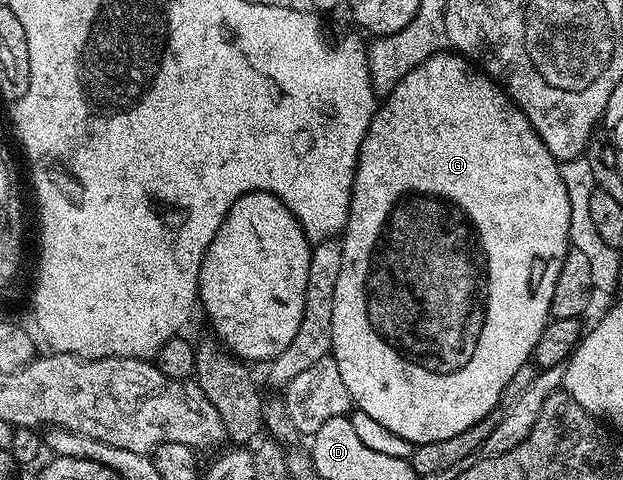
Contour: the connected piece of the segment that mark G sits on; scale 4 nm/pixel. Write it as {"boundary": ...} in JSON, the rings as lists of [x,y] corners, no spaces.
{"boundary":[[[453,51],[436,53],[434,57],[429,57],[423,63],[419,63],[419,67],[407,71],[407,75],[403,75],[403,79],[399,79],[399,83],[392,89],[389,96],[378,104],[377,114],[371,119],[369,130],[357,156],[357,174],[353,180],[349,218],[339,241],[342,249],[342,271],[339,272],[338,282],[335,283],[334,307],[331,310],[331,356],[338,364],[340,378],[343,379],[344,386],[347,387],[347,394],[350,395],[352,404],[367,415],[371,415],[371,419],[383,423],[383,427],[387,427],[387,431],[395,431],[395,435],[407,439],[414,447],[423,443],[435,443],[443,439],[451,439],[455,435],[467,431],[467,427],[484,422],[484,417],[496,407],[497,400],[502,400],[511,375],[515,375],[515,371],[519,371],[519,367],[526,365],[532,358],[535,343],[539,343],[539,335],[551,320],[549,316],[551,294],[555,292],[555,279],[559,279],[559,267],[563,263],[565,254],[571,248],[569,244],[570,227],[571,203],[567,199],[567,187],[563,187],[560,164],[557,158],[551,155],[551,151],[547,151],[547,147],[539,139],[539,135],[531,127],[531,123],[525,118],[523,111],[509,98],[509,94],[505,92],[502,86],[498,85],[492,77],[485,76],[480,68],[474,67],[464,57]]]}

